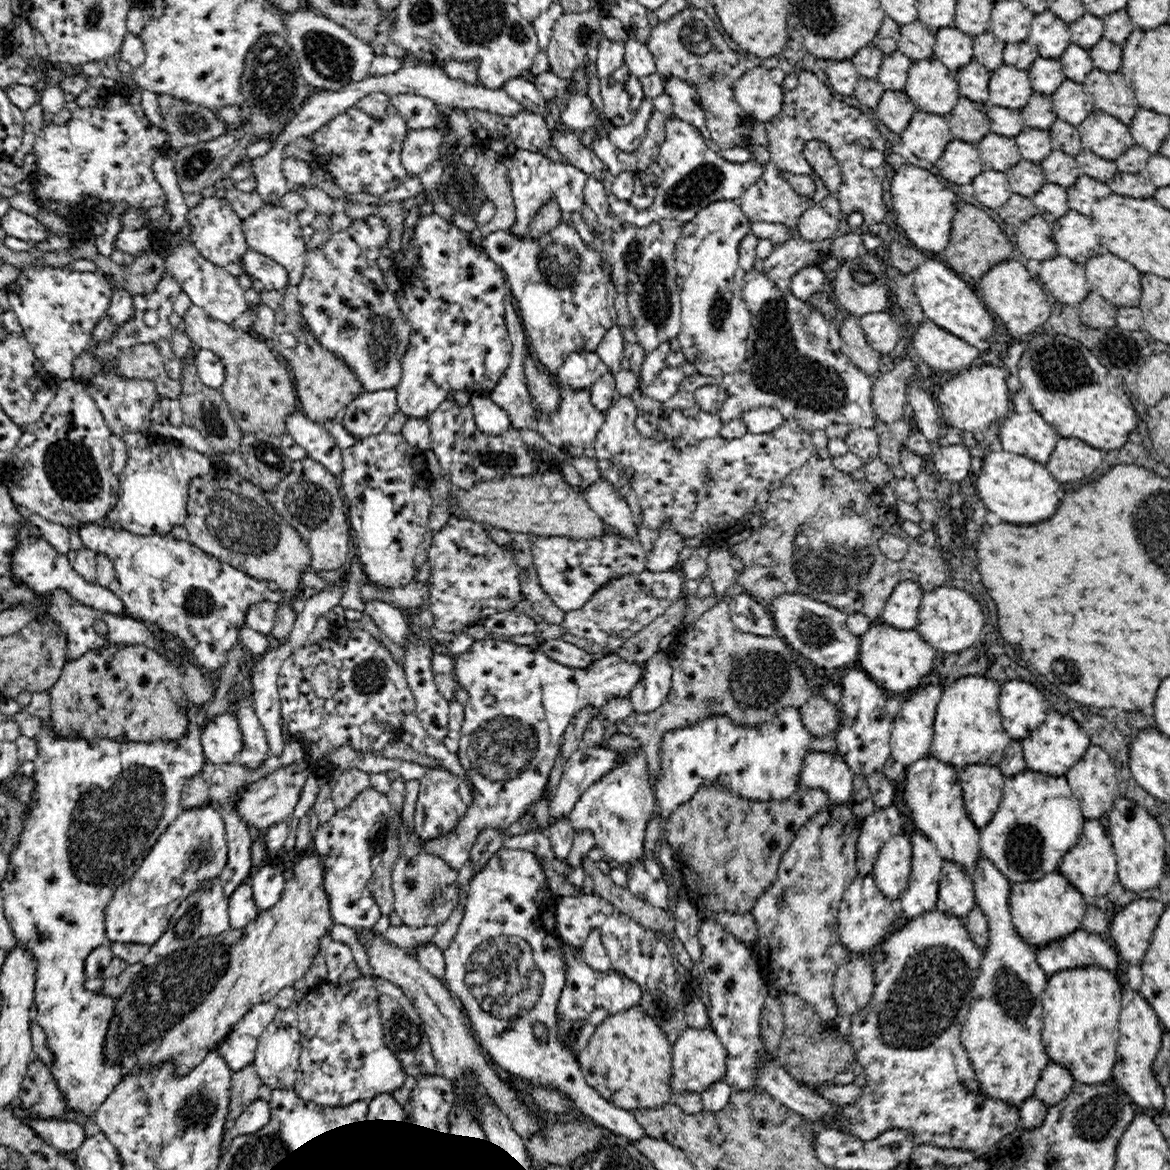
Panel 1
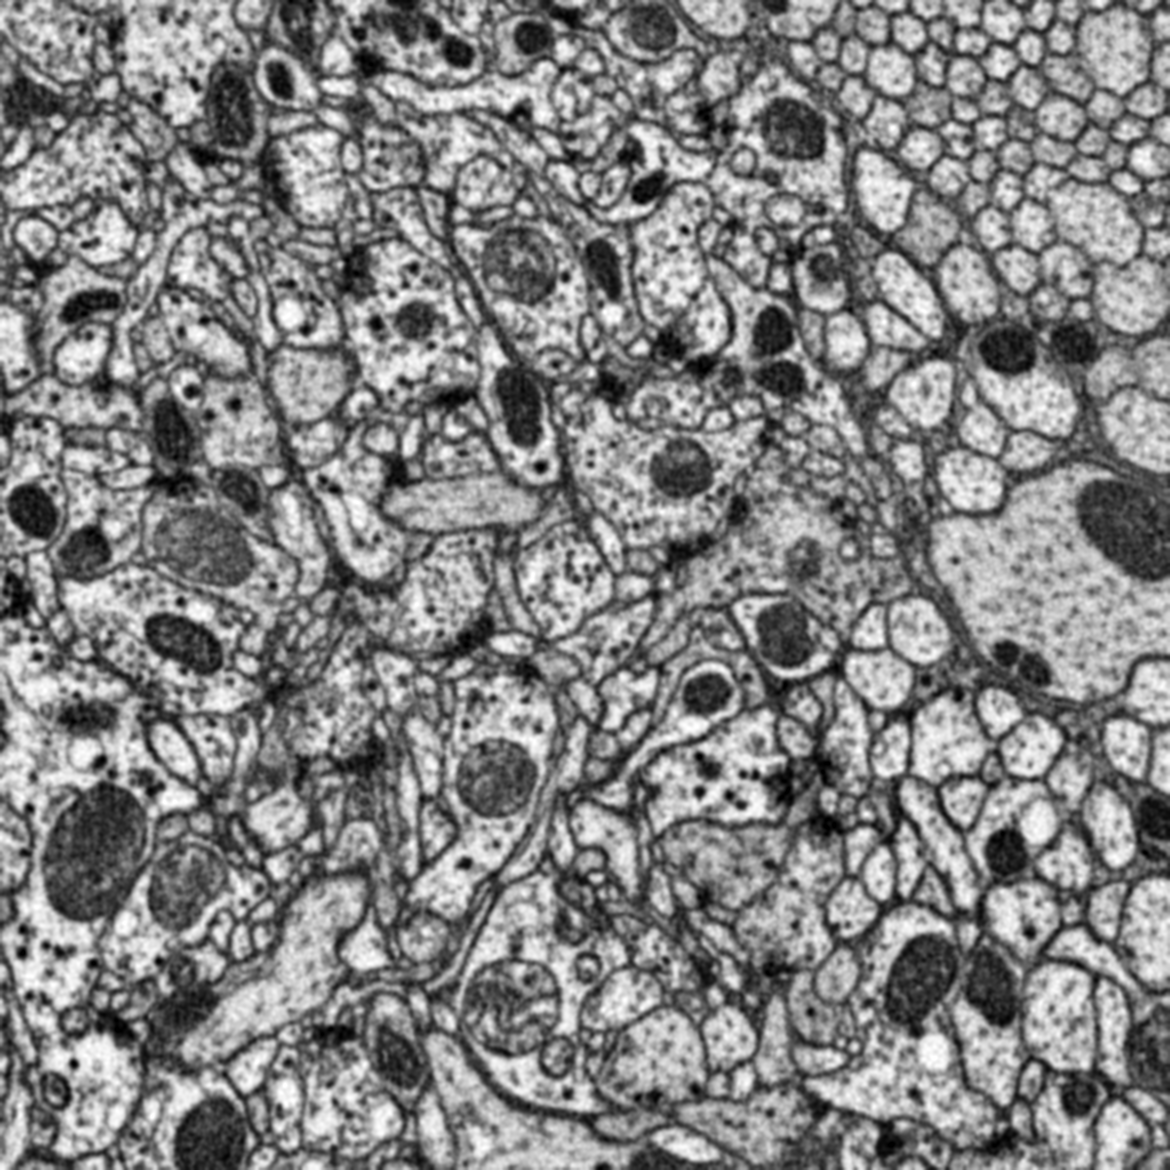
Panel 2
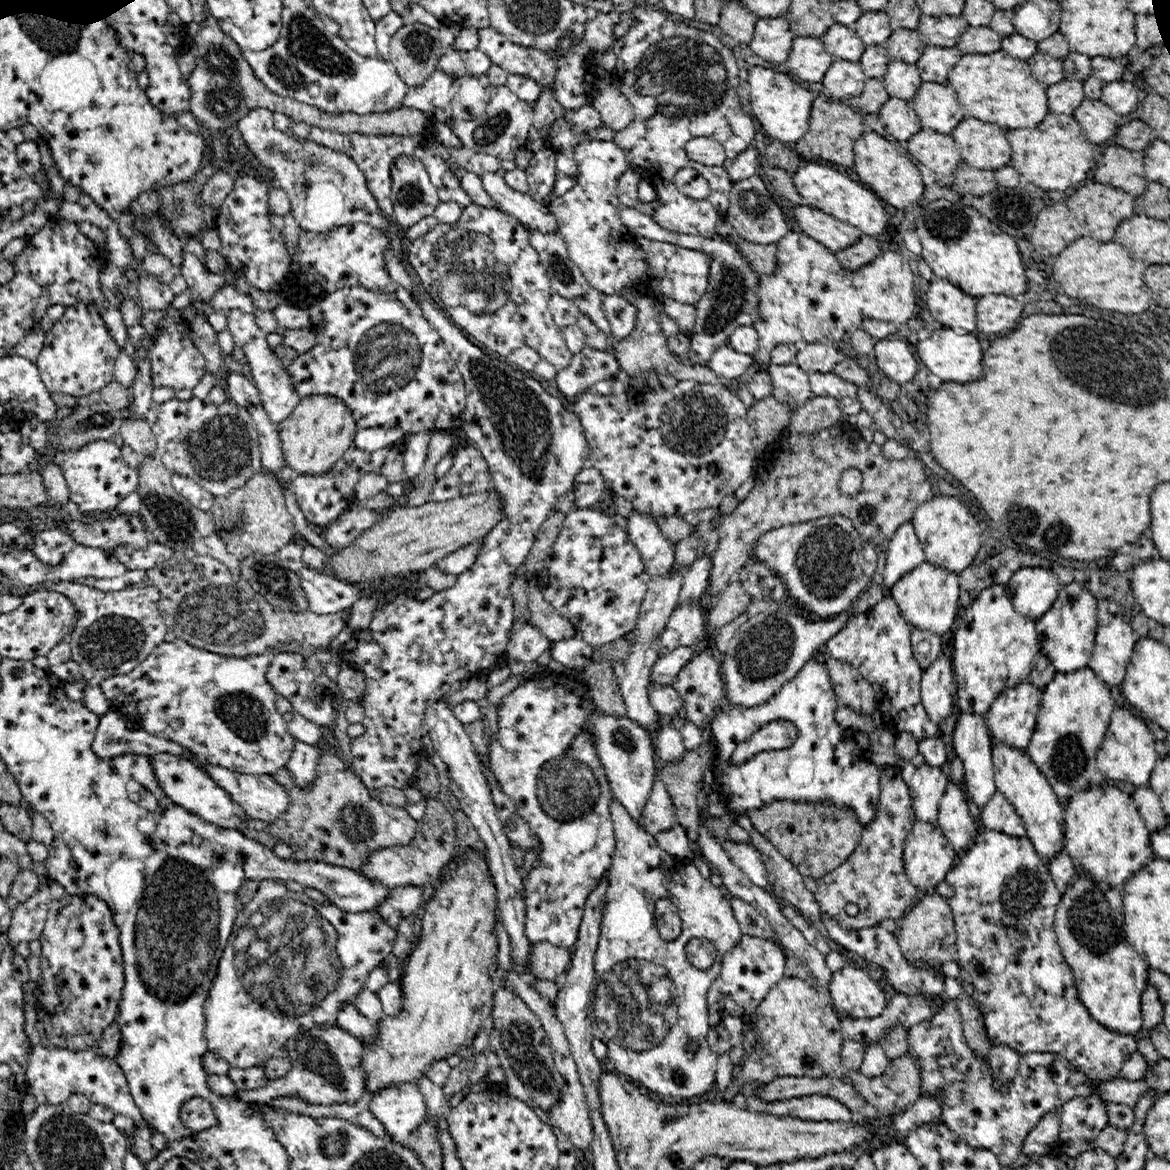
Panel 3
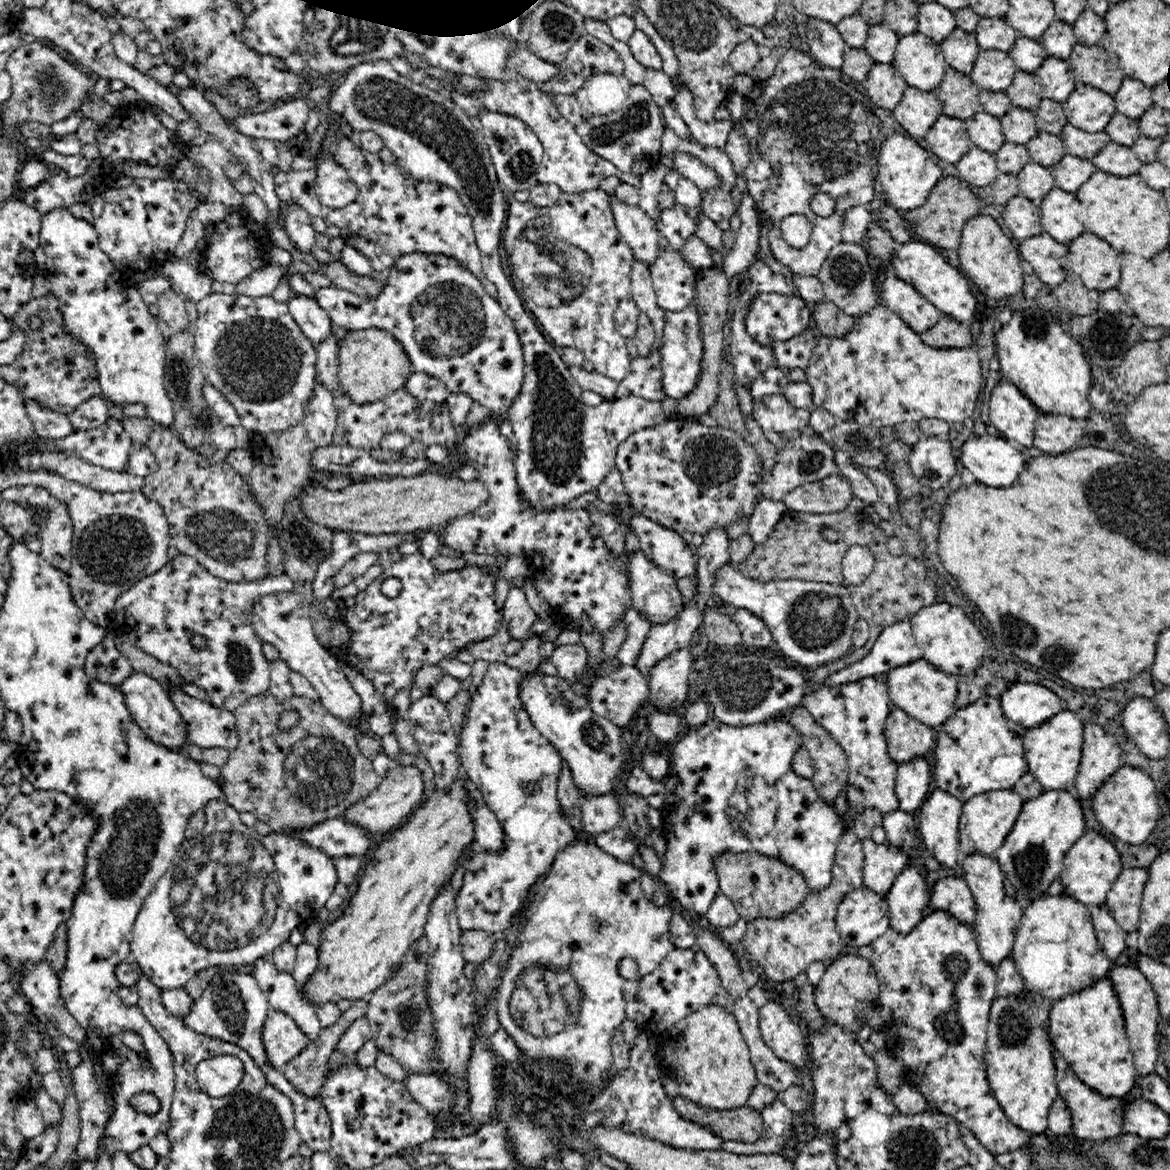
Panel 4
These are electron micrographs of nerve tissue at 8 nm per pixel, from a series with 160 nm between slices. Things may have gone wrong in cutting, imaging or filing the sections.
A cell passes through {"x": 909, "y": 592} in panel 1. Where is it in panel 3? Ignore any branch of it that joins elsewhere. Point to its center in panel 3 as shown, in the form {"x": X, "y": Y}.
{"x": 905, "y": 550}

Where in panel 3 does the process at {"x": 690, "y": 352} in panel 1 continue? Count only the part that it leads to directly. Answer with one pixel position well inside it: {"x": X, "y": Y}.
{"x": 608, "y": 253}

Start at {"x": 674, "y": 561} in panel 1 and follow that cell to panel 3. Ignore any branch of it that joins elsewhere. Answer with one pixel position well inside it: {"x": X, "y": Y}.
{"x": 664, "y": 595}

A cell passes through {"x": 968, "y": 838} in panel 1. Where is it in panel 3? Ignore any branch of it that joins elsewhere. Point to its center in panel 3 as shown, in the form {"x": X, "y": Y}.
{"x": 1016, "y": 774}

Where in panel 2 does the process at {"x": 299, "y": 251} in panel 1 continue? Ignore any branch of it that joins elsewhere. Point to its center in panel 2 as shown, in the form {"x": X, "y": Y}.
{"x": 226, "y": 252}

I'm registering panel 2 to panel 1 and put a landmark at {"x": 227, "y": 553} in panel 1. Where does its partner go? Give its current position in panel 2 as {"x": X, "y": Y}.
{"x": 193, "y": 580}

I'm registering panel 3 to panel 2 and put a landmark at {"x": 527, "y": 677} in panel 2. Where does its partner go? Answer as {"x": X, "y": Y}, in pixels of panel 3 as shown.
{"x": 576, "y": 680}

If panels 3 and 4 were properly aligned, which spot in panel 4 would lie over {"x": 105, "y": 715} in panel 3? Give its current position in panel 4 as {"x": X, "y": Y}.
{"x": 97, "y": 629}

